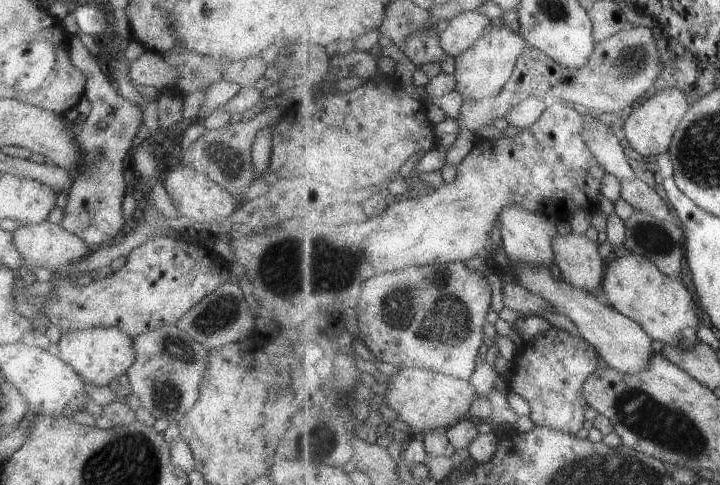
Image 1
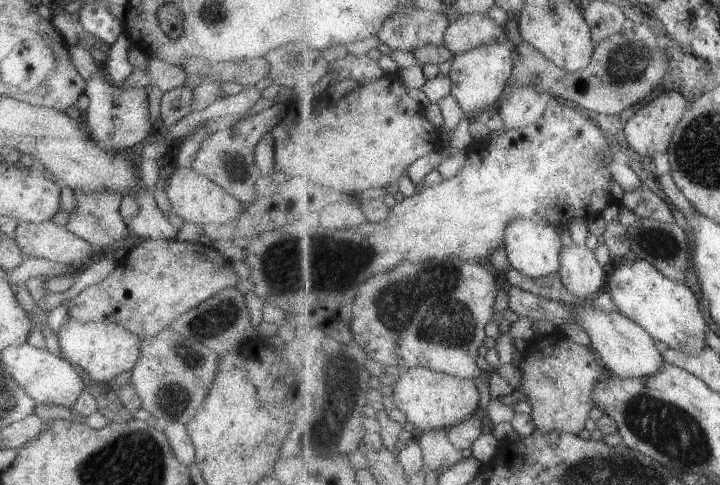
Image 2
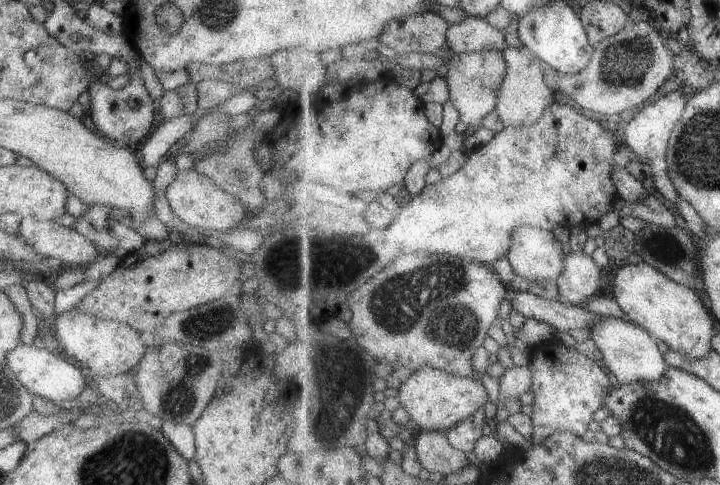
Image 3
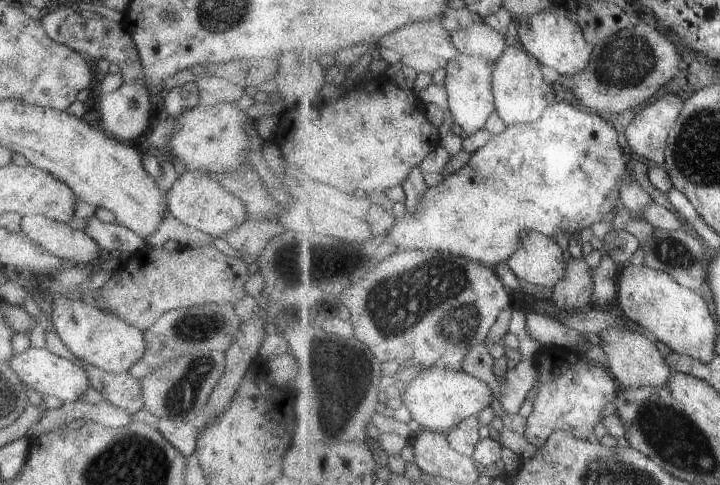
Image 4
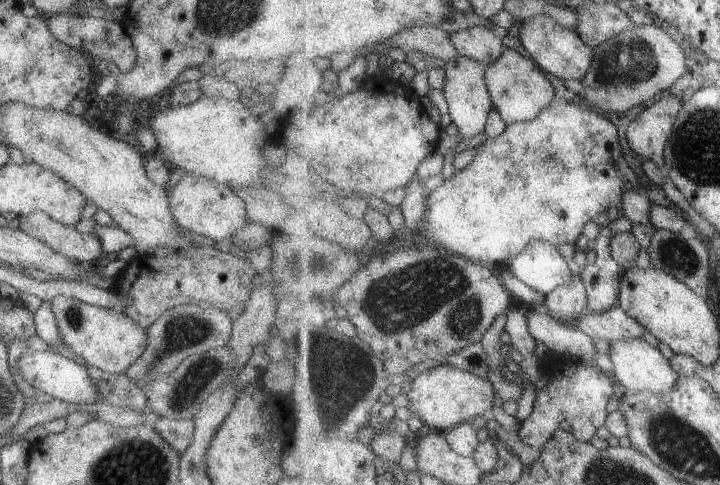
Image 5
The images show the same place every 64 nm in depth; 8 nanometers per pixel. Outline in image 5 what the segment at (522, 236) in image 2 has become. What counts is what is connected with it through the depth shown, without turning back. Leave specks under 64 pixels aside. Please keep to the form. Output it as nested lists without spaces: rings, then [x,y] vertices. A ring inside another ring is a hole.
[[[531,240],[525,250],[509,262],[511,274],[544,295],[557,286],[569,286],[573,272],[557,246],[545,240]]]

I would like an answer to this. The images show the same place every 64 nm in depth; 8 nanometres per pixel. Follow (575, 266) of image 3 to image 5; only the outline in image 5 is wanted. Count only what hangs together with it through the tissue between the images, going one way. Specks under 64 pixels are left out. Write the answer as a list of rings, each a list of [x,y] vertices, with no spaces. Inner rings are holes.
[[[581,272],[573,275],[569,286],[557,286],[546,295],[543,310],[559,322],[573,325],[582,318],[589,304],[587,288]]]

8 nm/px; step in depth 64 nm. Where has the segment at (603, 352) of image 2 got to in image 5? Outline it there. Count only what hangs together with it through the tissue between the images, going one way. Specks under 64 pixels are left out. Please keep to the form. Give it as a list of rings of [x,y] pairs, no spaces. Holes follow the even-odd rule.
[[[631,338],[631,340],[615,340],[608,346],[609,358],[614,368],[614,378],[623,385],[627,392],[653,392],[662,394],[673,390],[677,386],[680,374],[673,370],[669,359],[661,354],[661,350],[653,347],[647,340],[641,338]]]

